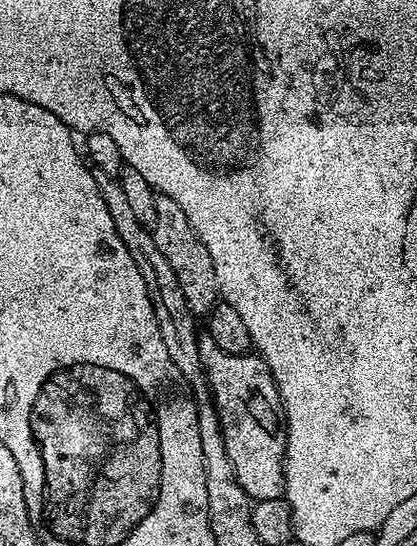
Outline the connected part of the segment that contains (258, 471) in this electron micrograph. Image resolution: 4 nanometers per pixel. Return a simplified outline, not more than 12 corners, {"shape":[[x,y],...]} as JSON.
{"shape":[[200,335],[241,490],[284,499],[287,419],[258,354]]}

